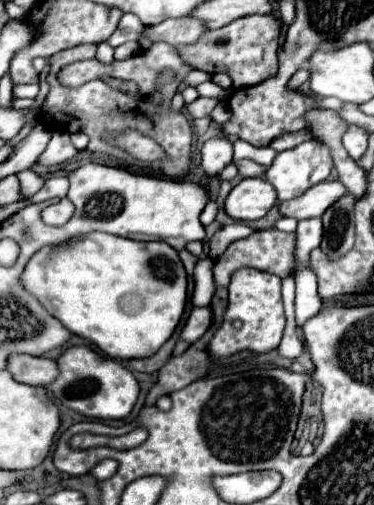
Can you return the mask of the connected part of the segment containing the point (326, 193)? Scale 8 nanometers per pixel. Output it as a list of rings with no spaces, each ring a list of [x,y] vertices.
[[[323,181],[317,187],[311,187],[301,195],[301,199],[291,199],[289,203],[279,203],[281,215],[293,219],[309,219],[321,217],[335,201],[347,195],[347,189],[341,181]]]

